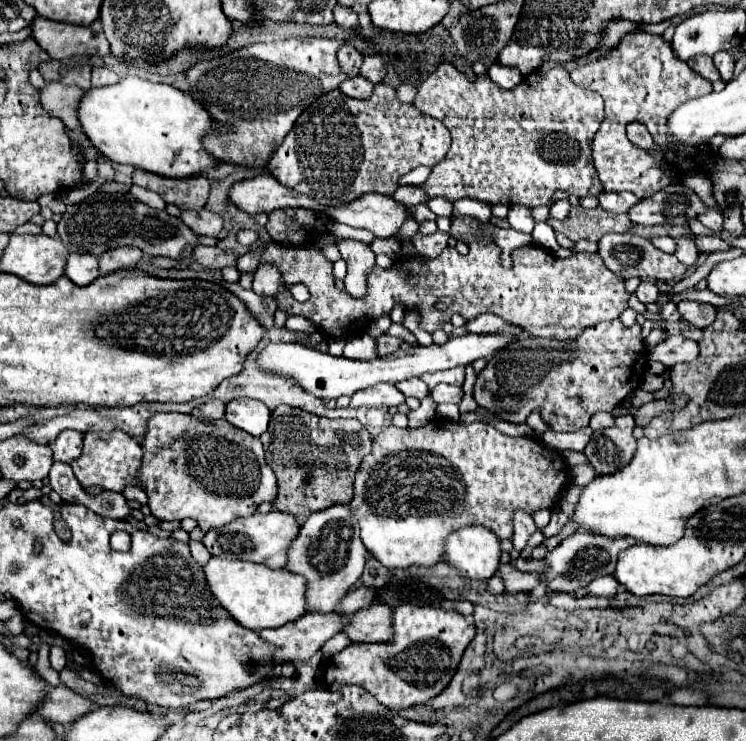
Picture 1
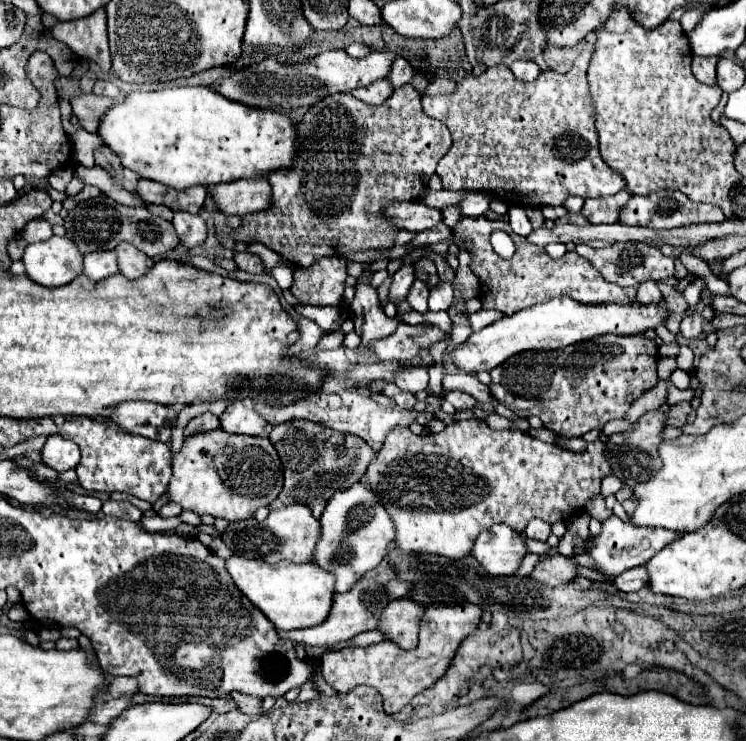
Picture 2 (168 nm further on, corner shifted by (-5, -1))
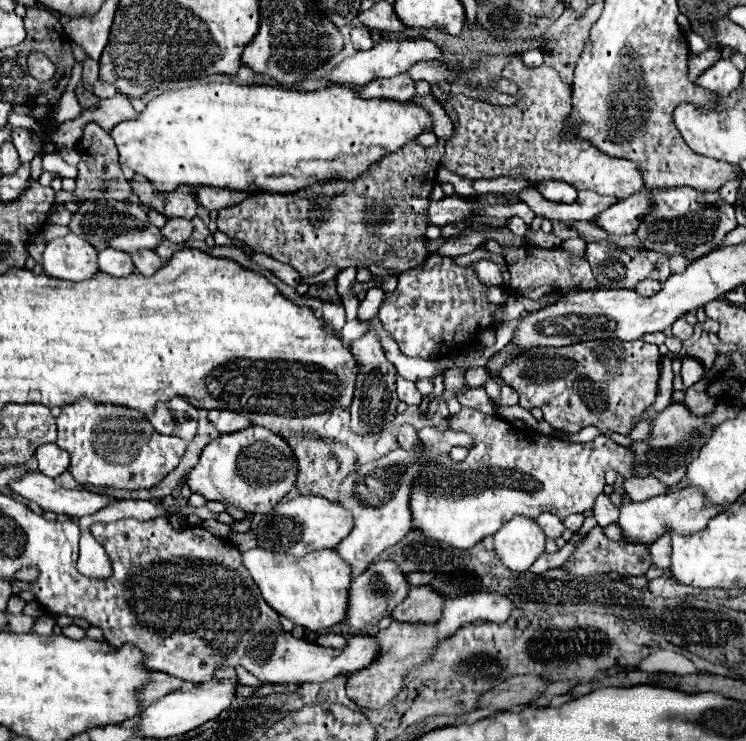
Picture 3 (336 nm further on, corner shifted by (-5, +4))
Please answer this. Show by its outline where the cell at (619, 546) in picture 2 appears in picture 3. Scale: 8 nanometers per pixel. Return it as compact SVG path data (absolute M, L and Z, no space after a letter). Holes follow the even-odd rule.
M673 490L665 496L657 496L647 502L623 504L617 524L621 526L627 542L653 544L665 532L669 532L669 530L665 530L665 524L669 524L671 530L677 534L695 534L695 532L703 530L707 526L707 522L711 518L715 518L715 514L721 514L725 508L727 506L707 506L707 502L703 502L703 494L699 494L699 490Z

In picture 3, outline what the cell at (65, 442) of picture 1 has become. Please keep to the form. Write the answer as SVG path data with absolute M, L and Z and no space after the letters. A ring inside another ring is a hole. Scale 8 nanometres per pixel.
M43 444L37 448L37 468L49 476L49 478L55 478L59 474L63 474L69 466L69 454L65 450L61 450L57 444Z

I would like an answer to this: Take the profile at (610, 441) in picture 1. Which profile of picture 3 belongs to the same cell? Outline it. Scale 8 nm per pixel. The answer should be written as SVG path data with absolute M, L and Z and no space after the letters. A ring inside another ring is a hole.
M671 402L653 420L653 430L651 430L653 436L649 436L649 440L645 440L645 442L637 442L631 446L631 450L635 452L635 476L653 474L661 482L675 486L679 482L679 478L683 478L687 466L691 464L691 458L695 458L695 454L699 454L703 442L707 442L707 438L711 438L711 430L715 430L715 428L707 422L709 422L707 416L695 418L695 414L691 414L691 410L687 410L681 402Z

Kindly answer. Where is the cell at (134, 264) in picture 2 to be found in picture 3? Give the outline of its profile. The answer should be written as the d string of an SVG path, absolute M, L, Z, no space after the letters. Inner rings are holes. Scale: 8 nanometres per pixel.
M153 250L133 252L131 254L131 260L133 260L137 272L141 272L143 276L151 276L151 274L155 274L163 266L163 260Z

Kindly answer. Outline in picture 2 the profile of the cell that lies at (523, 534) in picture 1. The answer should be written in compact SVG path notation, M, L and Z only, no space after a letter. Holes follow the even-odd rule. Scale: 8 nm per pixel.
M531 519L531 521L527 523L527 527L525 527L525 535L527 535L529 539L547 541L549 533L551 533L551 525L545 523L543 519Z

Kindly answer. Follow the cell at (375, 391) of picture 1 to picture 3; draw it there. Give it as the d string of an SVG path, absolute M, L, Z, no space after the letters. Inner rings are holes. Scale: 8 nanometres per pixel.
M397 378L397 394L399 394L399 400L405 402L405 404L413 404L413 406L419 406L421 404L421 392L415 388L413 382L407 382L405 378Z

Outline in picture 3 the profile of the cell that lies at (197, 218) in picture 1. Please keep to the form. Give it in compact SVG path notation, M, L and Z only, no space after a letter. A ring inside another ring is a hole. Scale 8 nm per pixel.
M171 218L165 222L165 226L161 228L161 234L163 238L167 238L169 242L173 244L183 244L189 240L193 232L193 226L189 220L183 220L183 218Z

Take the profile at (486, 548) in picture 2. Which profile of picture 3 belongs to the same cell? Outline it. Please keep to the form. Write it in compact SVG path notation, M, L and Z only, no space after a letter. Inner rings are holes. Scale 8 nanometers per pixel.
M515 516L495 536L495 552L513 572L525 572L545 550L545 534L539 524L525 516Z

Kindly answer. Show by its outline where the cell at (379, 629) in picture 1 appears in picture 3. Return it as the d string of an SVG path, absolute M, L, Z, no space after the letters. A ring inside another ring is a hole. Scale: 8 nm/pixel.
M411 586L403 604L393 610L393 618L399 622L437 622L443 614L445 598L431 586Z

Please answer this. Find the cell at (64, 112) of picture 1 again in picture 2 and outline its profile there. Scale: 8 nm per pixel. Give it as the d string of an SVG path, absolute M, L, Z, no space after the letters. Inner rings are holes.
M77 95L77 97L71 97L71 107L73 107L73 115L81 121L81 127L85 131L91 131L91 133L97 133L97 125L99 125L99 119L101 115L113 105L113 99L109 97L99 97L99 95Z

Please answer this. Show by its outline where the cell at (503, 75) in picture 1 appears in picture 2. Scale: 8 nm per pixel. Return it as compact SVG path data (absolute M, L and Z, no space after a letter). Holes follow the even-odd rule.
M515 61L509 69L515 75L515 79L525 81L525 83L527 81L535 81L537 75L541 73L541 69L539 69L539 65L535 61Z

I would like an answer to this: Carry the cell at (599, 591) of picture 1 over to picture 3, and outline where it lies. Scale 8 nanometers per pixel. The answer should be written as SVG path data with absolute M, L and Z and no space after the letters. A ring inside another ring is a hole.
M669 534L659 538L659 542L653 542L649 550L651 550L653 566L669 568L669 564L671 564L671 536Z

